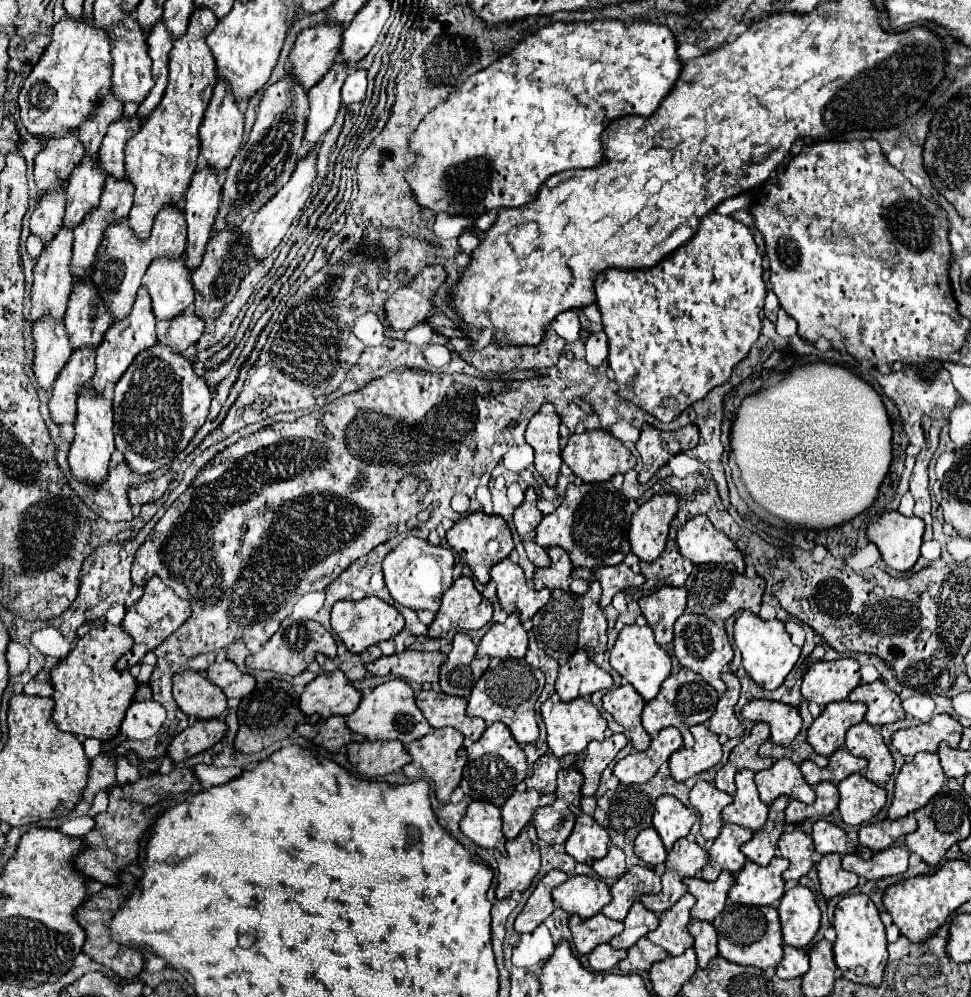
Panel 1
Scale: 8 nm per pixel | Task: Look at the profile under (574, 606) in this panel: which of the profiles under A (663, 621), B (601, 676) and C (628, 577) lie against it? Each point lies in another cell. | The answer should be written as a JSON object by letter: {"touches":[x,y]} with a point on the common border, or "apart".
{"A":"apart","B":{"touches":[574,652]},"C":{"touches":[601,592]}}

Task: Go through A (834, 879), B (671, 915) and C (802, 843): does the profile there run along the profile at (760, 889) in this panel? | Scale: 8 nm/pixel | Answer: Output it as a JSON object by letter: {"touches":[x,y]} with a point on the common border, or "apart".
{"A":"apart","B":"apart","C":{"touches":[786,868]}}

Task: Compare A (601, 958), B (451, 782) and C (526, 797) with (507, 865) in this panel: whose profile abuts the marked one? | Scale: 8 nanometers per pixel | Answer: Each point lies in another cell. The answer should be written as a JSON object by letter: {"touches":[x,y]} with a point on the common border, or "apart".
{"A":"apart","B":"apart","C":{"touches":[518,832]}}

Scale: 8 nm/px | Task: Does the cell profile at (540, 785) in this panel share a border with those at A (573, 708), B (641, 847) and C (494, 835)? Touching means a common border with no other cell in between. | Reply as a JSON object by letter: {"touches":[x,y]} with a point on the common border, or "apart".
{"A":{"touches":[555,755]},"B":"apart","C":"apart"}

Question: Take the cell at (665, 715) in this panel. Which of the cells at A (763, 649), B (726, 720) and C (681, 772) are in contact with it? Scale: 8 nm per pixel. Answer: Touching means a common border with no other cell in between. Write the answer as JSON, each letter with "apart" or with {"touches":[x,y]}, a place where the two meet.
{"A":"apart","B":{"touches":[714,709]},"C":{"touches":[692,735]}}

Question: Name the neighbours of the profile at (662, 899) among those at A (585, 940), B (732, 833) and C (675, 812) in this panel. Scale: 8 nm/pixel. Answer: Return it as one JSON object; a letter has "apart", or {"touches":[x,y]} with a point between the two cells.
{"A":"apart","B":{"touches":[705,863]},"C":{"touches":[676,841]}}

